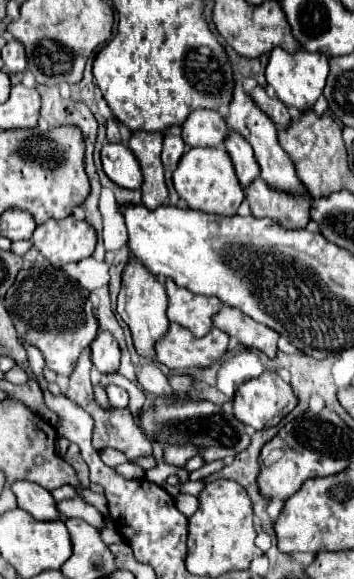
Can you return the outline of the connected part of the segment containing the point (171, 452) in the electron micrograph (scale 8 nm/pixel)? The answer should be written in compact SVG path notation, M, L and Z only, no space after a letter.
M165 444L165 460L173 466L185 466L185 462L189 458L193 458L197 454L197 450L193 446L171 446Z

